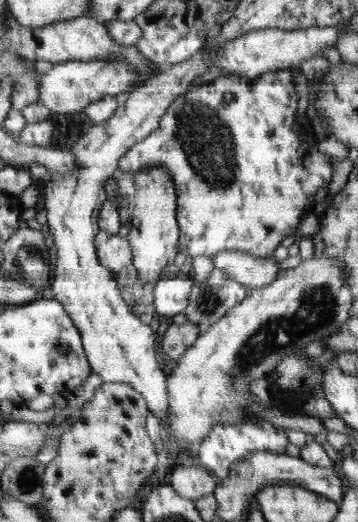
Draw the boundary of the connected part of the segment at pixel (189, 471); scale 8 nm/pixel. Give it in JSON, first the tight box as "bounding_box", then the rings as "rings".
{"bounding_box":[168,463,219,500],"rings":[[[176,463],[171,469],[168,483],[185,498],[197,500],[214,490],[219,485],[218,478],[199,464]]]}

